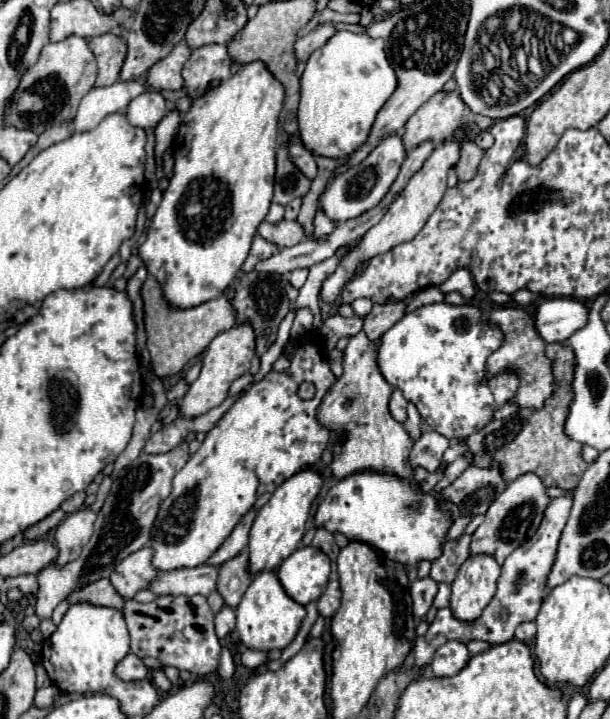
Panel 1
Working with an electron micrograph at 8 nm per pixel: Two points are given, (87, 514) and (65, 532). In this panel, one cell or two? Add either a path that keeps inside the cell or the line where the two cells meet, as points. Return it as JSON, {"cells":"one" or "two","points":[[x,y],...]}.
{"cells":"one","points":[[77,520]]}

